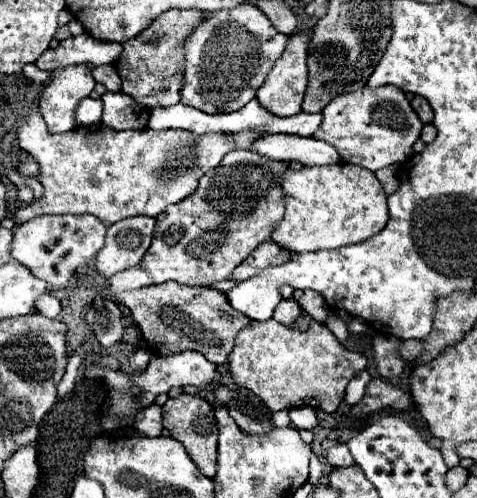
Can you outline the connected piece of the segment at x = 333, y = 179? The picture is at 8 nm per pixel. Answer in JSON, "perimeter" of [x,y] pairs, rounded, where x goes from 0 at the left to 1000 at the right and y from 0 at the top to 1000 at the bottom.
{"perimeter":[[[692,329],[692,333],[637,333],[633,341],[608,337],[591,361],[600,394],[595,442],[570,466],[570,482],[612,506],[654,506],[654,502],[696,502],[730,490],[751,490],[792,470],[813,446],[809,390],[784,353],[784,345],[738,333],[738,329]]]}

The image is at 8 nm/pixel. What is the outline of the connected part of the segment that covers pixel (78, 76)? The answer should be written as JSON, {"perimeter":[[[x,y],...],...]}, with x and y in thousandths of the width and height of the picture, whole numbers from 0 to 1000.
{"perimeter":[[[138,133],[138,137],[117,141],[105,153],[105,169],[96,173],[96,181],[92,181],[88,197],[84,197],[84,229],[96,241],[101,261],[109,269],[155,261],[164,253],[155,245],[155,221],[159,221],[164,205],[172,197],[180,197],[193,181],[197,181],[197,157],[193,157],[193,145],[189,145],[184,133]]]}

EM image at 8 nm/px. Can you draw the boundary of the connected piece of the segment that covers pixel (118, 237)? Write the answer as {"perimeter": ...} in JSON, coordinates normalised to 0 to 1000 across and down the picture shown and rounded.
{"perimeter":[[[277,434],[260,438],[222,466],[222,490],[201,514],[201,542],[222,558],[285,534],[306,510],[323,466],[323,438]]]}

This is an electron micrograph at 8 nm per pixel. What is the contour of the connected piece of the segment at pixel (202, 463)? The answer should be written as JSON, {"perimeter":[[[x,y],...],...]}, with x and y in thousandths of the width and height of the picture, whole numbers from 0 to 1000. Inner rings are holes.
{"perimeter":[[[377,791],[373,799],[352,799],[348,811],[340,815],[340,831],[344,831],[344,859],[356,863],[361,880],[377,884],[398,920],[407,924],[407,932],[415,936],[415,944],[428,956],[449,960],[453,952],[453,904],[457,904],[457,851],[449,839],[449,819],[440,815],[436,803],[419,799],[419,795],[398,795],[398,791]]]}

